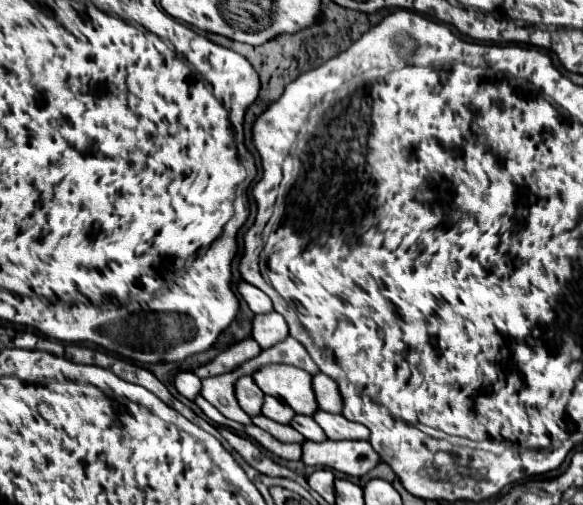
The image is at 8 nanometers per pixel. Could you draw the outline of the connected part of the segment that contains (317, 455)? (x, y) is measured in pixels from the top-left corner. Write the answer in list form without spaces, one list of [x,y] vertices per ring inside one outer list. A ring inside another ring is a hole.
[[[306,441],[302,461],[310,467],[326,467],[352,477],[364,477],[382,463],[368,441]]]

